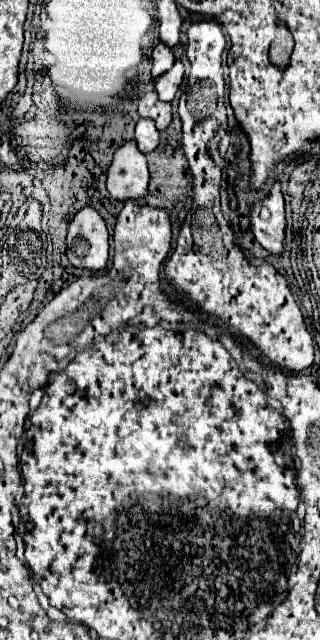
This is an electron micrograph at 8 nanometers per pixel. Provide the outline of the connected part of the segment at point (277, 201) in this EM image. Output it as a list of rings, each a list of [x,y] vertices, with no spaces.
[[[279,181],[273,183],[267,197],[251,207],[251,231],[269,253],[279,255],[285,241],[285,203]]]

